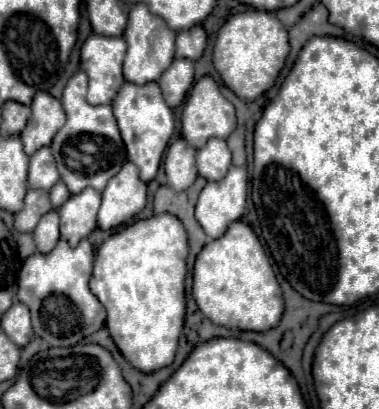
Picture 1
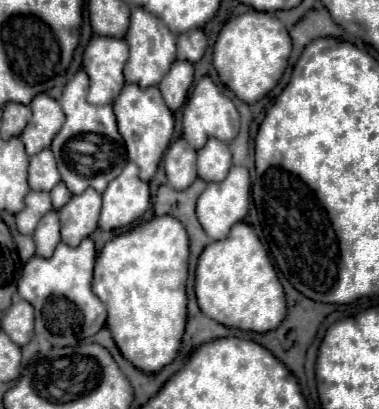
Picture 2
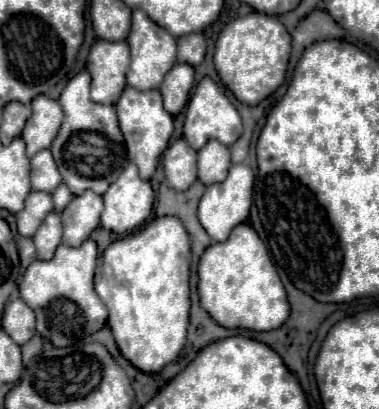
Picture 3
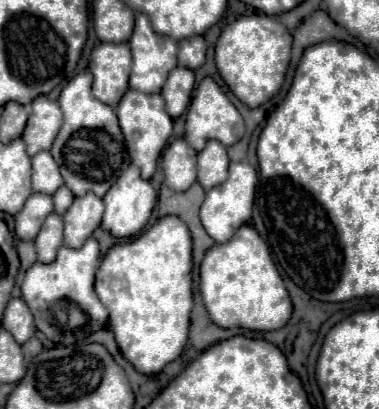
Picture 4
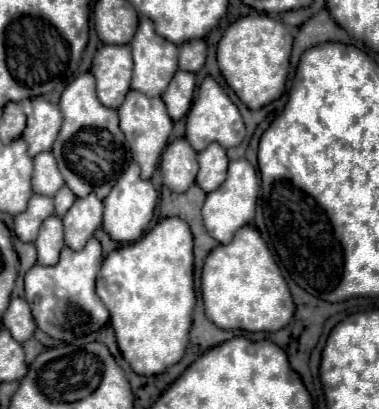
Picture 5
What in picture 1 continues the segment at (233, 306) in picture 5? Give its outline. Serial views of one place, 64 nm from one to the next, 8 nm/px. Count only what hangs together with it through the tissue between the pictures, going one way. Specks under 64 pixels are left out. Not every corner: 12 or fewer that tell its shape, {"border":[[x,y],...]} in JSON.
{"border":[[252,228],[196,256],[192,296],[218,326],[264,332],[282,290]]}

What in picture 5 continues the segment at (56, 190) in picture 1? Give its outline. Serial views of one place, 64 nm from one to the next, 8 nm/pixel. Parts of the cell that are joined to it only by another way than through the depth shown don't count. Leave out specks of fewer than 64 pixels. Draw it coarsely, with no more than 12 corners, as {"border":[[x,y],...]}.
{"border":[[68,186],[54,196],[56,216],[64,216],[76,196]]}

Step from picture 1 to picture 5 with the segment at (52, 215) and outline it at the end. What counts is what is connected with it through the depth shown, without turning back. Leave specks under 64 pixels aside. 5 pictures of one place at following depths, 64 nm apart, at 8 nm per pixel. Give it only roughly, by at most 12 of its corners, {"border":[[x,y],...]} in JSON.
{"border":[[62,218],[44,220],[36,238],[38,262],[56,264],[64,248]]}

